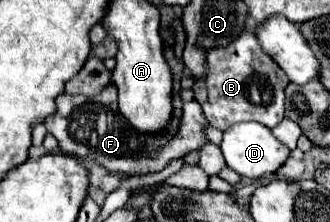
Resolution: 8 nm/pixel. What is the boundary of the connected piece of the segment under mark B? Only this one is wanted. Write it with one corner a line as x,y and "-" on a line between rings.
247,27
239,33
239,39
227,47
213,47
205,55
207,75
203,77
207,87
207,101
203,103
205,119
225,131
233,123
257,121
273,129
285,119
285,85
289,83
285,71
259,47
255,33

